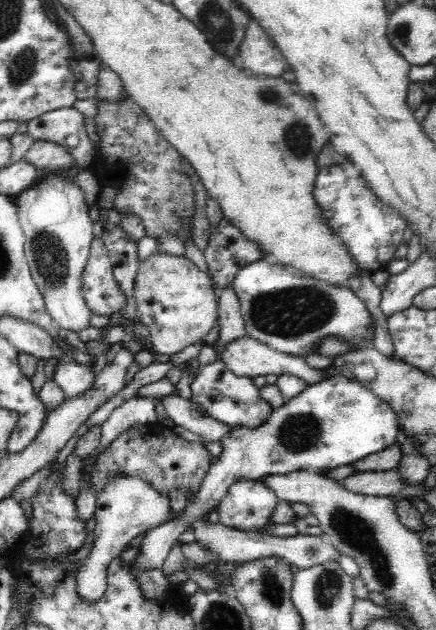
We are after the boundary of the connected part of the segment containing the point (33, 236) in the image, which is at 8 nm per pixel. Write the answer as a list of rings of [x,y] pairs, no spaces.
[[[61,173],[40,178],[35,185],[22,191],[17,199],[17,210],[19,211],[19,221],[26,237],[24,243],[24,254],[29,266],[31,277],[37,289],[41,292],[43,304],[47,314],[51,316],[53,325],[59,329],[67,329],[73,333],[79,333],[83,329],[90,329],[91,318],[95,314],[92,308],[87,305],[82,294],[83,272],[90,254],[90,245],[94,240],[93,224],[89,219],[90,209],[86,205],[83,192],[76,181],[71,181]]]

